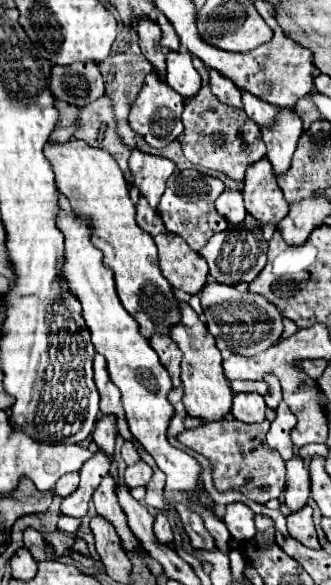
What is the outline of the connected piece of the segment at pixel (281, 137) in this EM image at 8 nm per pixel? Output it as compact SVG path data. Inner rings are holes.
M286 108L278 112L274 128L262 128L262 140L268 148L266 158L272 164L274 176L282 176L288 172L300 134L302 134L302 120L292 110Z

